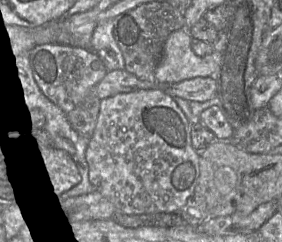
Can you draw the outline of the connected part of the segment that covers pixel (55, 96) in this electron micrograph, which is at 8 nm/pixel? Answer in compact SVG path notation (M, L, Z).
M60 44L37 45L29 50L30 66L35 81L45 96L65 113L72 128L82 137L90 140L96 127L101 100L94 95L94 87L108 73L100 57L90 48L72 47Z

